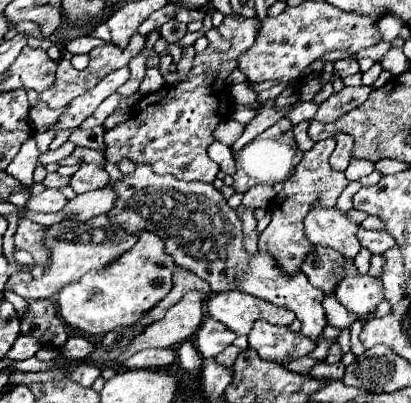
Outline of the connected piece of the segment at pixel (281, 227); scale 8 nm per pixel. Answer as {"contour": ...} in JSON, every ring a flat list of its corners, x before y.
{"contour":[[327,138,317,142,309,152,303,154,303,160,295,166,293,176,283,182,283,190,275,198,271,210,271,224,259,236,259,250,271,252,279,266,283,266,283,270,289,274,295,274,299,270,305,254,311,250,311,242,307,242,307,236,303,232,303,218,309,212,311,204,319,201,324,208,332,208,345,186,349,184,345,174,335,172,329,164,329,156,335,150,335,144,337,142,333,138]]}

